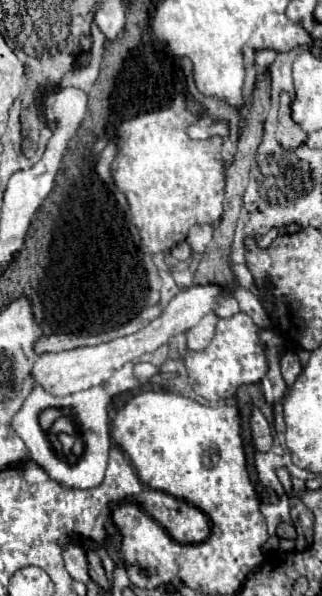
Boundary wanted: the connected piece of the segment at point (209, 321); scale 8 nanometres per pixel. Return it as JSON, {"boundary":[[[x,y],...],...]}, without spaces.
{"boundary":[[[209,313],[209,317],[203,317],[193,329],[189,329],[187,331],[187,349],[203,351],[209,345],[209,341],[213,339],[217,321],[219,321],[219,317],[215,313]]]}

